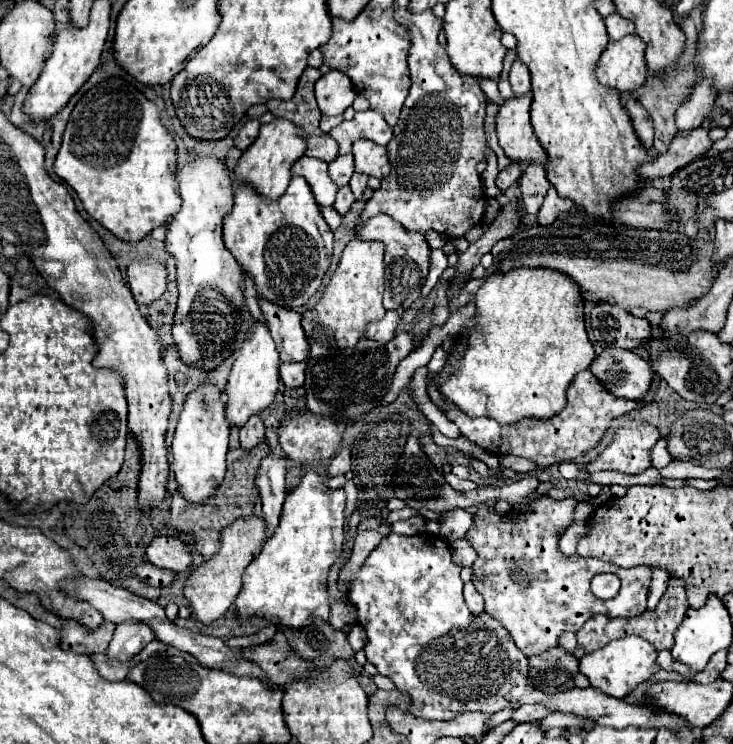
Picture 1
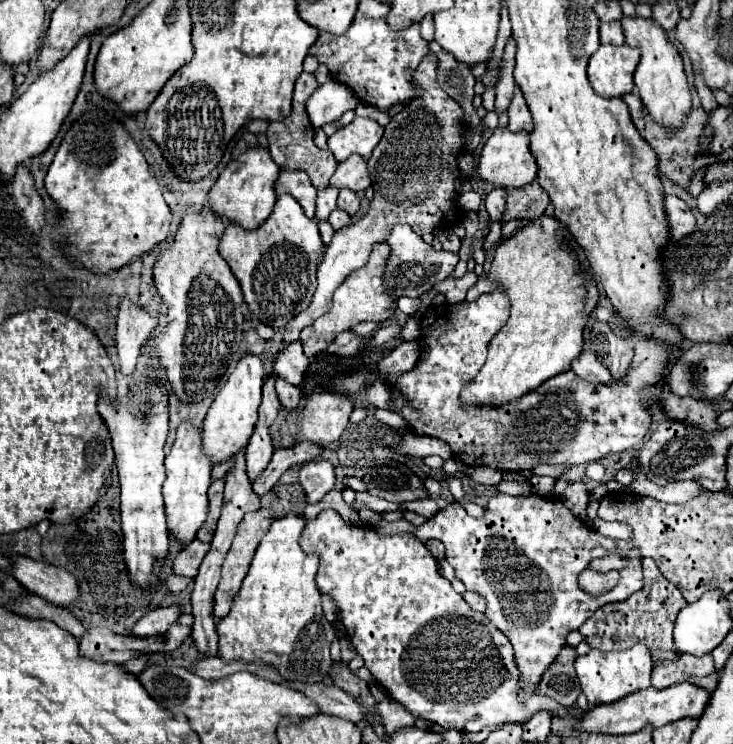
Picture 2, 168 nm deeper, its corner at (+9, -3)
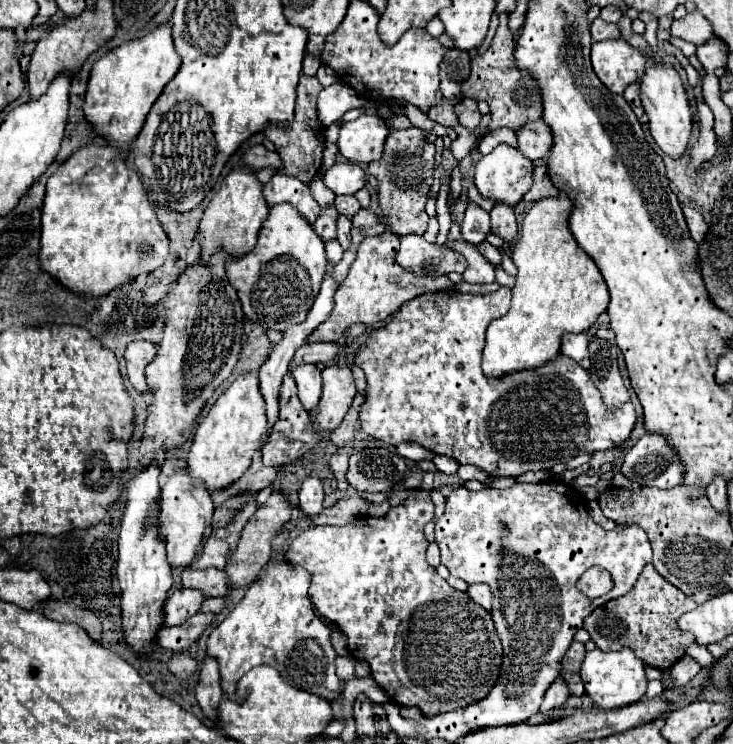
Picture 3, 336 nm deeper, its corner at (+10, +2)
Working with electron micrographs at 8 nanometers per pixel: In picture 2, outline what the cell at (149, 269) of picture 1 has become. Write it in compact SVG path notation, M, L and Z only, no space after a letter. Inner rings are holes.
M121 299L121 307L117 313L117 335L115 347L119 353L119 371L123 375L131 375L137 367L139 349L155 329L157 319L143 307L131 303L129 299Z

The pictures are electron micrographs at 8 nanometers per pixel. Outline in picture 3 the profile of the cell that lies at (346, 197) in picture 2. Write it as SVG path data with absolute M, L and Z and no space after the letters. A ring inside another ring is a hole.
M336 196L336 202L334 202L338 214L346 216L352 220L352 216L360 210L360 202L356 200L356 196Z

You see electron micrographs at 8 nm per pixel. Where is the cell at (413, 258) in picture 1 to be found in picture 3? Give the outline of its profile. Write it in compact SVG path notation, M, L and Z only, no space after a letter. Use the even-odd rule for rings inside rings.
M400 236L398 262L404 268L412 268L414 274L462 274L468 266L466 258L446 246L430 244L422 236Z

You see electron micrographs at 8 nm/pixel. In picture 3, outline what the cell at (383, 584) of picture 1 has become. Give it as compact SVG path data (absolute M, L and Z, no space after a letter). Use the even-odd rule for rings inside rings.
M420 488L420 490L414 490L400 506L390 508L388 514L382 516L382 518L360 516L360 518L356 518L354 522L350 522L346 526L312 526L310 530L302 532L298 538L292 540L292 544L288 548L288 554L286 554L286 560L294 568L296 566L302 566L304 570L308 570L312 574L312 584L310 584L310 592L308 592L310 594L310 600L312 600L316 612L322 618L338 624L338 628L346 634L346 638L348 638L348 650L350 650L352 658L364 660L364 662L370 664L372 678L378 682L380 688L386 690L386 694L390 696L392 702L396 702L400 706L418 706L426 718L432 718L432 716L450 712L450 710L454 710L458 706L468 706L470 702L482 700L492 690L494 682L498 680L500 664L502 664L502 644L500 644L500 638L498 638L498 634L494 630L490 612L486 612L476 602L468 604L470 602L468 594L466 592L458 592L452 586L448 586L448 582L444 578L440 578L438 572L432 566L428 566L428 562L426 562L428 540L424 538L424 524L428 524L432 518L434 518L434 504L432 504L430 492ZM412 614L414 614L414 640L410 640L410 636L412 636L412 632L410 632Z

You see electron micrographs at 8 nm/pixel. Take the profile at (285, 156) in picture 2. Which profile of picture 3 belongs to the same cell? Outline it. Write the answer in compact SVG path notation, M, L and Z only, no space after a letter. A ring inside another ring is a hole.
M300 76L298 100L296 100L296 118L294 118L292 126L288 126L284 130L280 130L280 128L264 130L264 136L276 144L276 150L284 160L284 172L288 176L294 176L294 178L306 182L306 184L310 184L310 180L318 174L320 164L322 164L322 150L326 144L326 138L324 138L326 128L318 120L318 110L316 110L316 98L318 98L320 90L322 90L322 86L316 78Z

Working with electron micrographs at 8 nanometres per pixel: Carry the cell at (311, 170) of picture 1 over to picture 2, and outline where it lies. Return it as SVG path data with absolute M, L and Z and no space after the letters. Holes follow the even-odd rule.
M301 169L281 171L277 181L275 181L275 191L277 191L277 195L281 195L281 193L293 195L299 201L299 205L303 207L307 217L315 215L317 189L313 187L313 183L311 183L311 179L309 179L309 175L305 171L301 171Z

